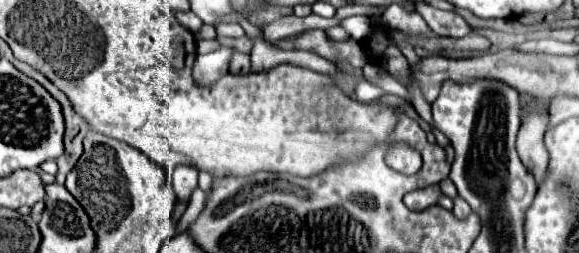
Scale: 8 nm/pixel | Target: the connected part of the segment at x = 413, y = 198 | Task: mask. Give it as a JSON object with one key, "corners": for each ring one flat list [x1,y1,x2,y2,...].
{"corners":[[432,185,432,187,426,187,426,189,418,189,418,191,408,193,404,197,404,203,406,205,424,205,424,209,426,209,426,207,434,205,438,201,436,197,440,197,440,195,442,195,440,193,440,187,438,185]]}

